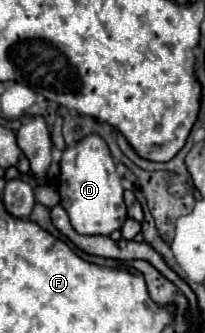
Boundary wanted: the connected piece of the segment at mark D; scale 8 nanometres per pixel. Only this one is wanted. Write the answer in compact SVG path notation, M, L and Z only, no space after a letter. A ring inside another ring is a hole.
M90 134L86 138L82 138L76 146L68 146L62 152L60 176L58 176L58 194L60 194L60 204L68 212L72 228L78 234L110 236L114 230L120 230L122 224L126 222L126 206L124 206L124 200L122 200L122 178L116 172L114 160L112 160L110 150L108 150L108 144L98 134Z

